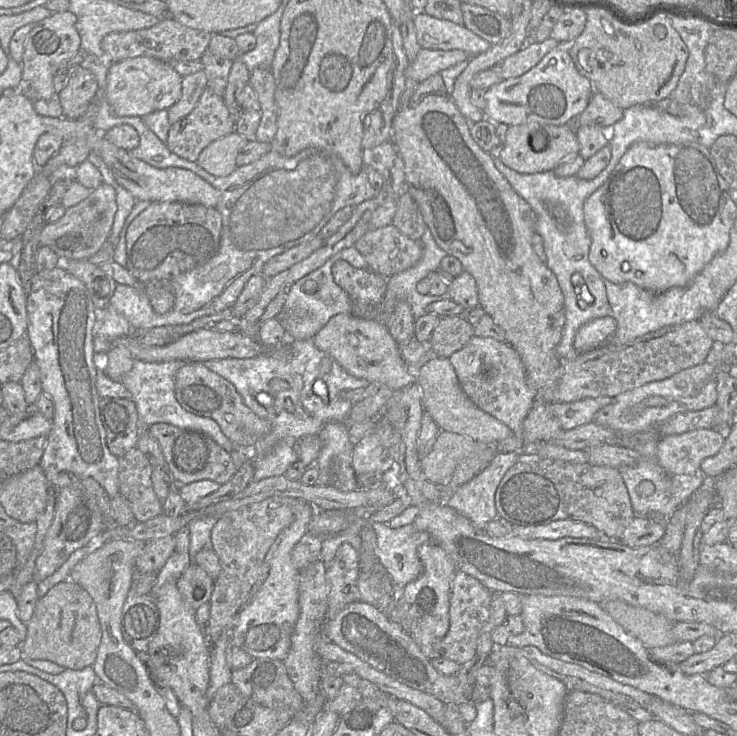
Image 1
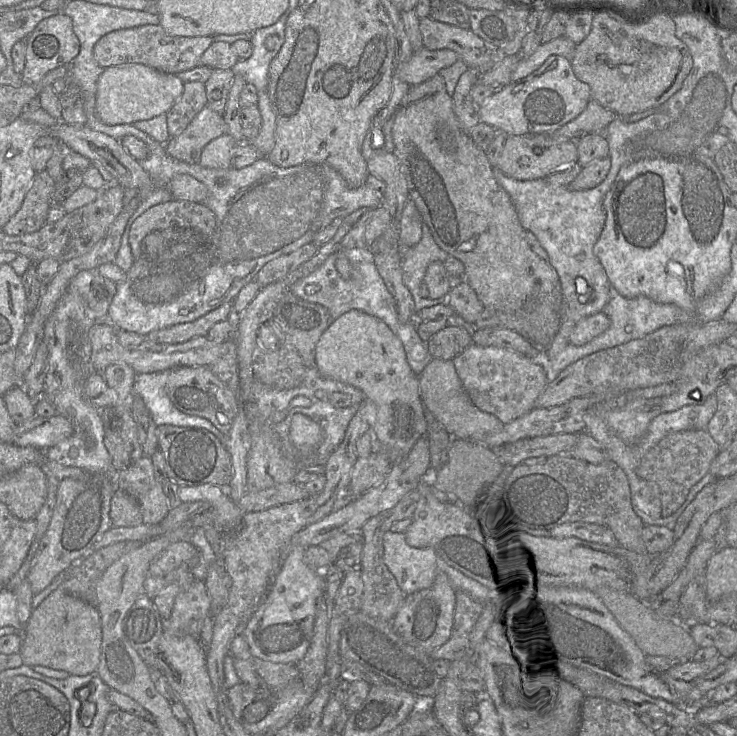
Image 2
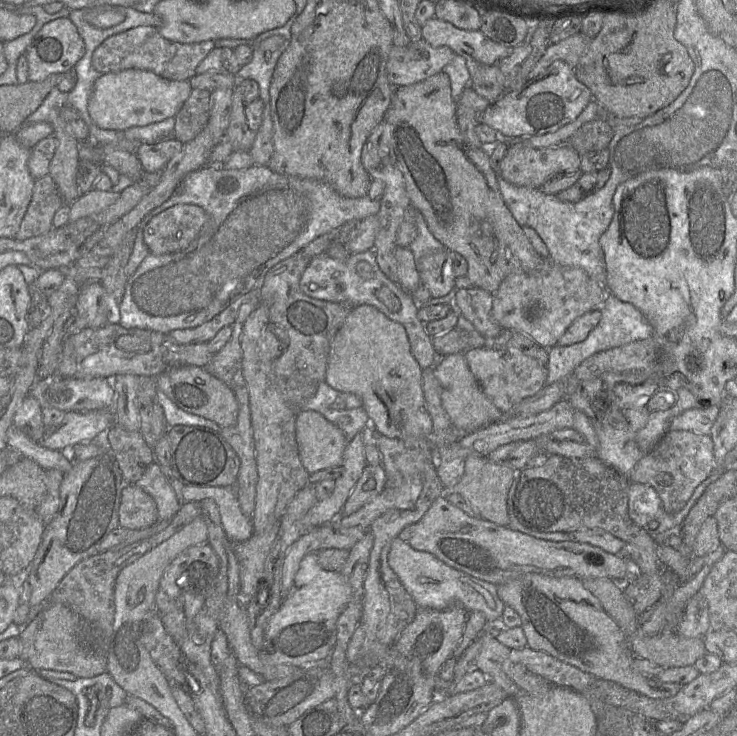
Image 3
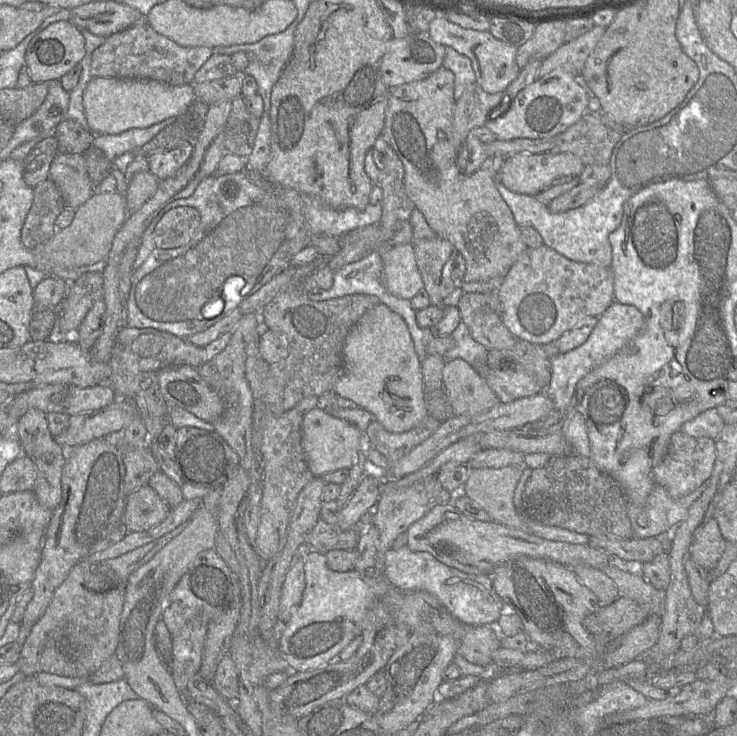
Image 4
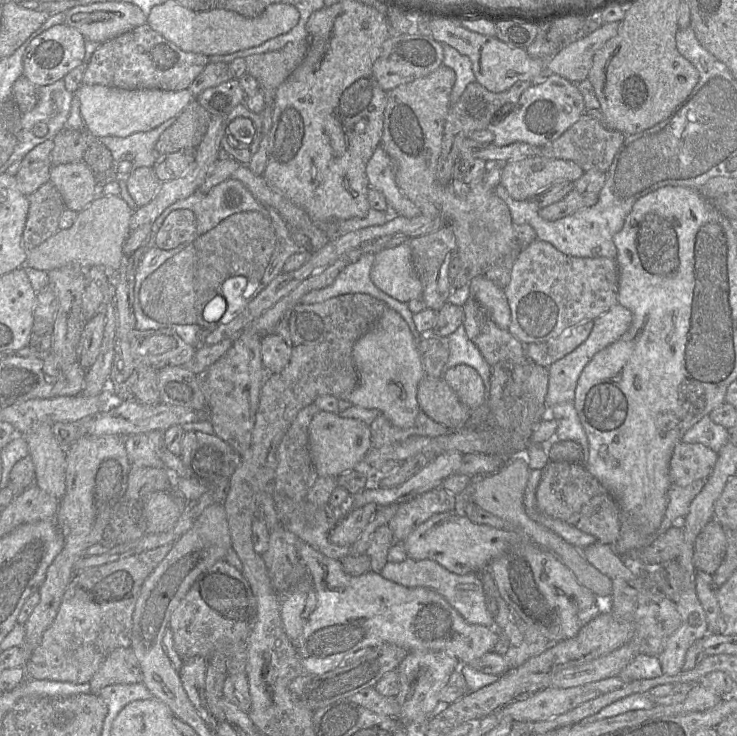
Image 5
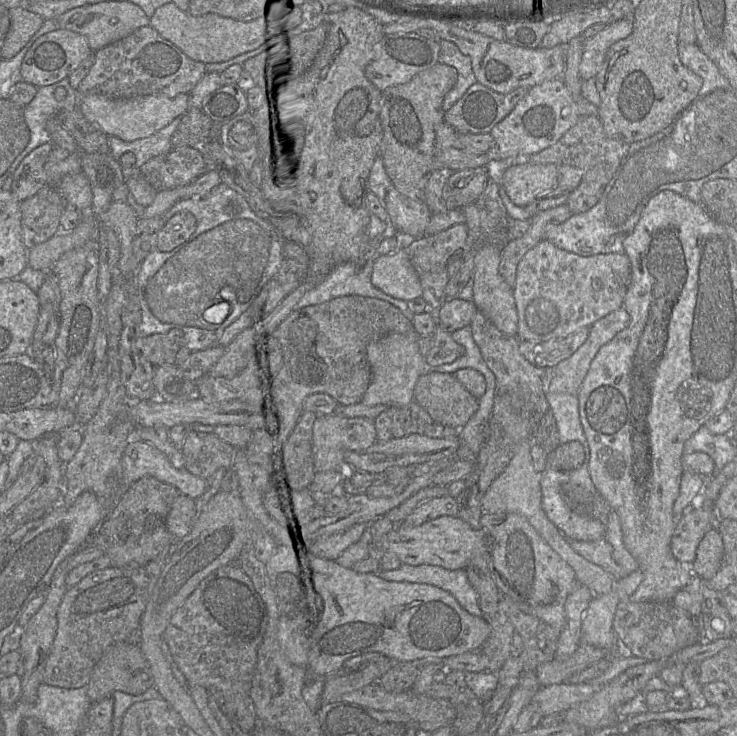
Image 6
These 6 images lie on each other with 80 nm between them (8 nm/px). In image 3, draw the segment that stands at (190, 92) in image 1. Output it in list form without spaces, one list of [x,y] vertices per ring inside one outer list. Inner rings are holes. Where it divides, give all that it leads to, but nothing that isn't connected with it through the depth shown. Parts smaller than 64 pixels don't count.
[[[192,89],[190,96],[174,116],[173,137],[181,143],[194,139],[206,126],[210,115],[208,90]]]

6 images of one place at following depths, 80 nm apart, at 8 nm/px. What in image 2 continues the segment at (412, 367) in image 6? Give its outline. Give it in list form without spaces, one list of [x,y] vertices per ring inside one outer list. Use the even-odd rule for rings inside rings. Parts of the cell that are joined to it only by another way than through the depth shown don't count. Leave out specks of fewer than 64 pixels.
[[[359,310],[342,314],[321,335],[315,364],[324,377],[360,389],[364,398],[376,405],[376,418],[369,432],[374,436],[377,450],[383,447],[400,451],[403,460],[415,442],[427,435],[419,377],[407,362],[401,340],[382,320]]]

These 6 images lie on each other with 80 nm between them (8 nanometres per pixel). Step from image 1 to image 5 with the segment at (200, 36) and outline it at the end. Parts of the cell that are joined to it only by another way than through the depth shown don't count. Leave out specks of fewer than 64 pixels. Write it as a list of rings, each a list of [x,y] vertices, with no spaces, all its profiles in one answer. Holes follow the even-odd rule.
[[[145,23],[100,44],[87,64],[82,82],[127,90],[180,91],[189,89],[208,63],[208,56],[180,49]]]

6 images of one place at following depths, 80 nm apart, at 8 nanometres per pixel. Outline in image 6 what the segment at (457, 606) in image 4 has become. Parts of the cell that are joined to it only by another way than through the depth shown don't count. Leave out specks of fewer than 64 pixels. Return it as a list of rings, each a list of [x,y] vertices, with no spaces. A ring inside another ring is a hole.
[[[402,564],[394,570],[381,570],[383,579],[397,582],[429,584],[450,593],[467,612],[482,617],[478,594],[468,580],[465,569],[449,570],[436,565]]]

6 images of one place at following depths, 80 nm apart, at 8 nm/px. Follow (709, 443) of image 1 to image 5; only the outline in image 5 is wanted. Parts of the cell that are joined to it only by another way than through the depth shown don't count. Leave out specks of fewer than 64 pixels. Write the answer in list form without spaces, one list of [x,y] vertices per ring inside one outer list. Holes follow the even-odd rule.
[[[680,441],[670,459],[670,479],[672,485],[686,487],[696,480],[705,480],[712,473],[717,461],[717,453],[700,443]]]

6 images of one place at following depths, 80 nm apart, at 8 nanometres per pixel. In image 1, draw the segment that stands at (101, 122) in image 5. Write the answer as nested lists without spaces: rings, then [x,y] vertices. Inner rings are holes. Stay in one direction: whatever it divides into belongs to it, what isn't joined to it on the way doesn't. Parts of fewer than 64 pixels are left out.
[[[136,57],[116,62],[110,67],[105,95],[117,116],[143,117],[175,105],[182,96],[182,80],[183,77],[169,63],[151,57]]]

